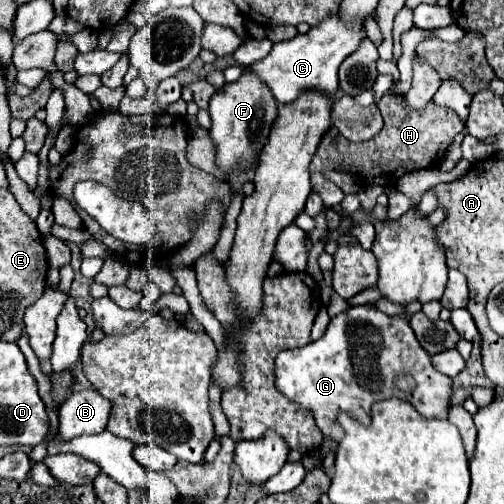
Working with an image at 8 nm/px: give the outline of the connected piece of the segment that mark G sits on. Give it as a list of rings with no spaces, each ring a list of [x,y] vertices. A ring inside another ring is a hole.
[[[364,304],[364,306],[354,306],[348,308],[346,312],[334,316],[328,324],[326,334],[316,340],[310,342],[308,346],[302,348],[294,348],[294,350],[284,350],[276,356],[274,362],[274,376],[276,376],[276,388],[292,402],[300,404],[302,408],[310,410],[318,428],[322,430],[324,436],[332,436],[334,440],[342,438],[342,430],[336,422],[336,414],[338,412],[350,412],[356,414],[356,418],[360,418],[360,422],[368,424],[370,420],[370,406],[378,400],[386,400],[386,398],[402,398],[408,400],[424,418],[446,418],[448,410],[450,410],[450,394],[452,394],[452,378],[440,374],[432,362],[430,362],[430,354],[418,344],[410,322],[404,316],[386,316],[384,312],[380,312],[376,306],[372,304]],[[398,376],[410,376],[414,378],[416,386],[410,392],[404,392],[396,386],[396,378]]]

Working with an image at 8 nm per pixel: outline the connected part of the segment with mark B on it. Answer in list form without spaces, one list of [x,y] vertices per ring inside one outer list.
[[[96,390],[74,392],[60,406],[58,436],[72,440],[84,434],[98,434],[106,428],[110,416],[110,402]]]

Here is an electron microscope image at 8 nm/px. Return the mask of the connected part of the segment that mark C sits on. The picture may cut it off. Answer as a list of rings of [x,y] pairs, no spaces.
[[[336,16],[326,18],[324,22],[320,22],[320,26],[310,28],[308,34],[296,34],[292,40],[284,40],[274,44],[274,48],[270,50],[270,54],[258,62],[254,62],[252,66],[248,66],[248,70],[252,74],[256,74],[274,94],[274,100],[278,104],[290,104],[294,102],[298,96],[302,96],[308,90],[316,90],[322,92],[326,96],[338,92],[338,66],[342,64],[342,60],[346,56],[350,56],[360,40],[364,38],[364,26],[360,24],[360,30],[356,30],[356,34],[348,34],[348,30],[344,30],[344,26],[336,26]]]

